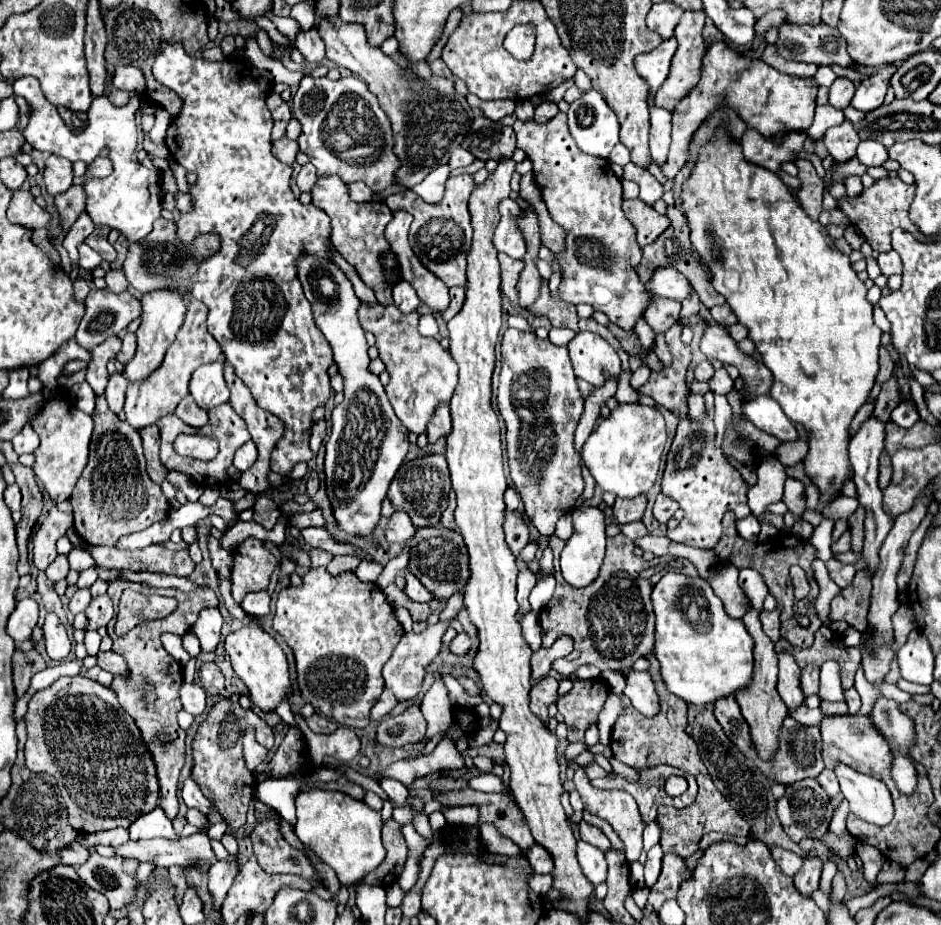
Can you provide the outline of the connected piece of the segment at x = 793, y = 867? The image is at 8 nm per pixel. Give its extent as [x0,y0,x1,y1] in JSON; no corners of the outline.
[771,847,803,877]

